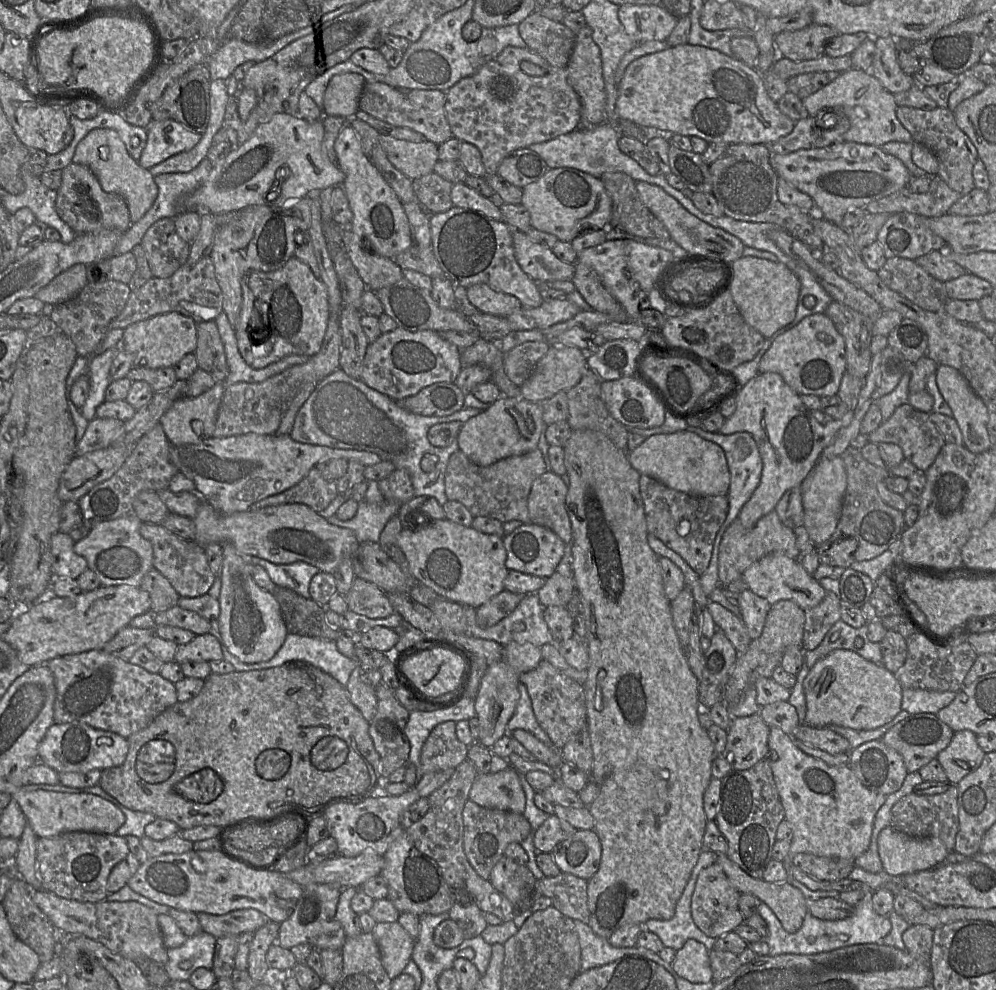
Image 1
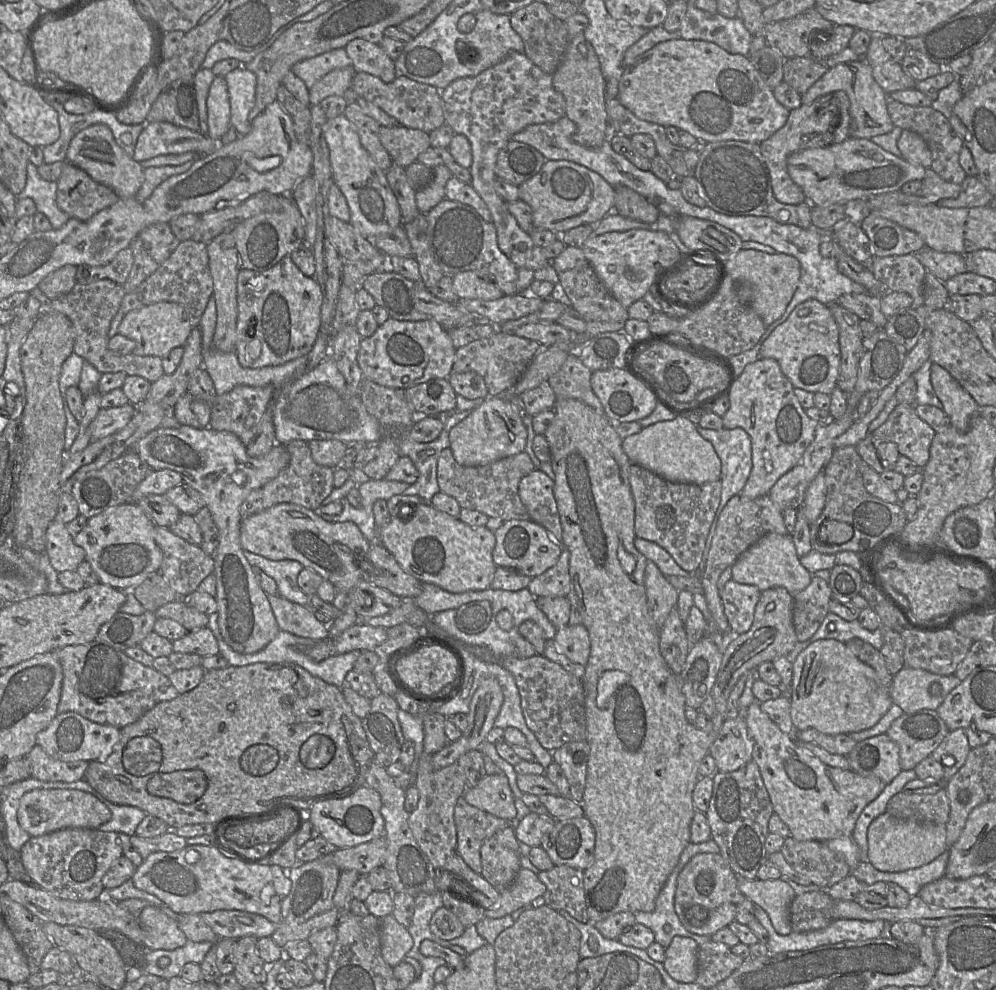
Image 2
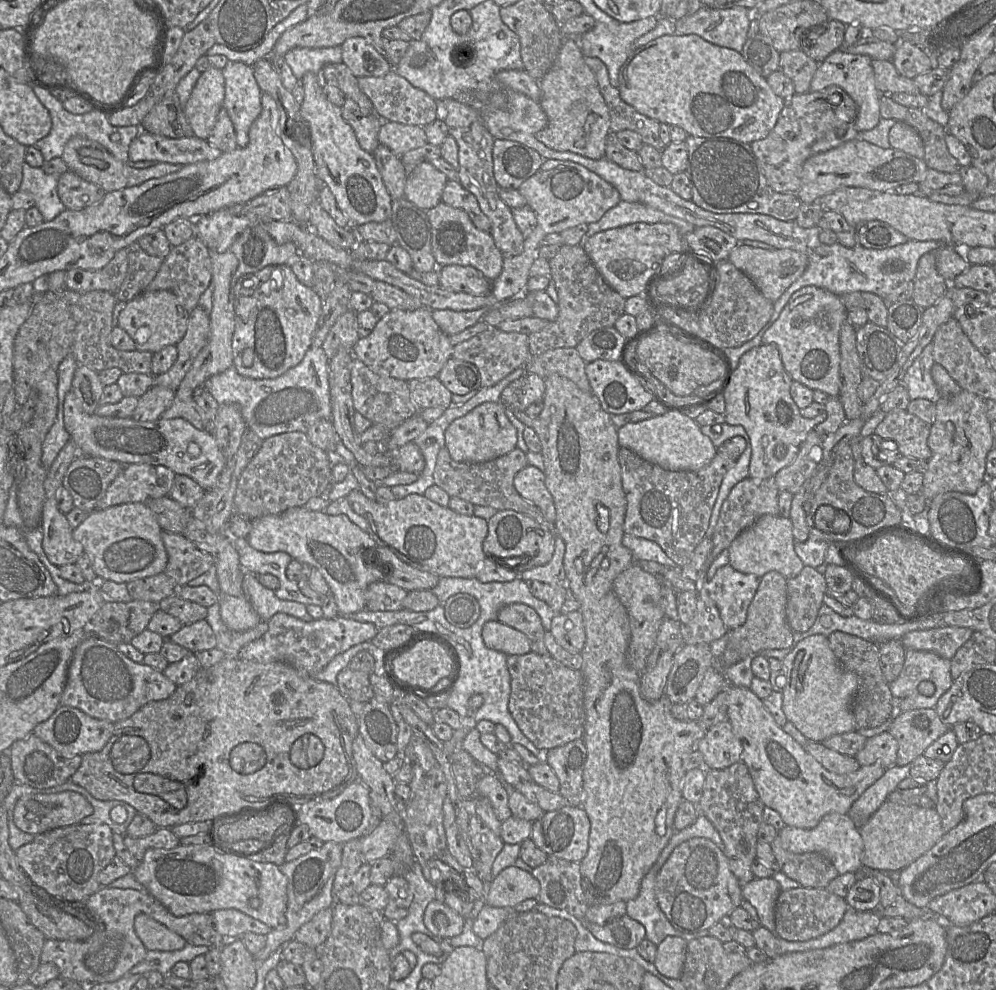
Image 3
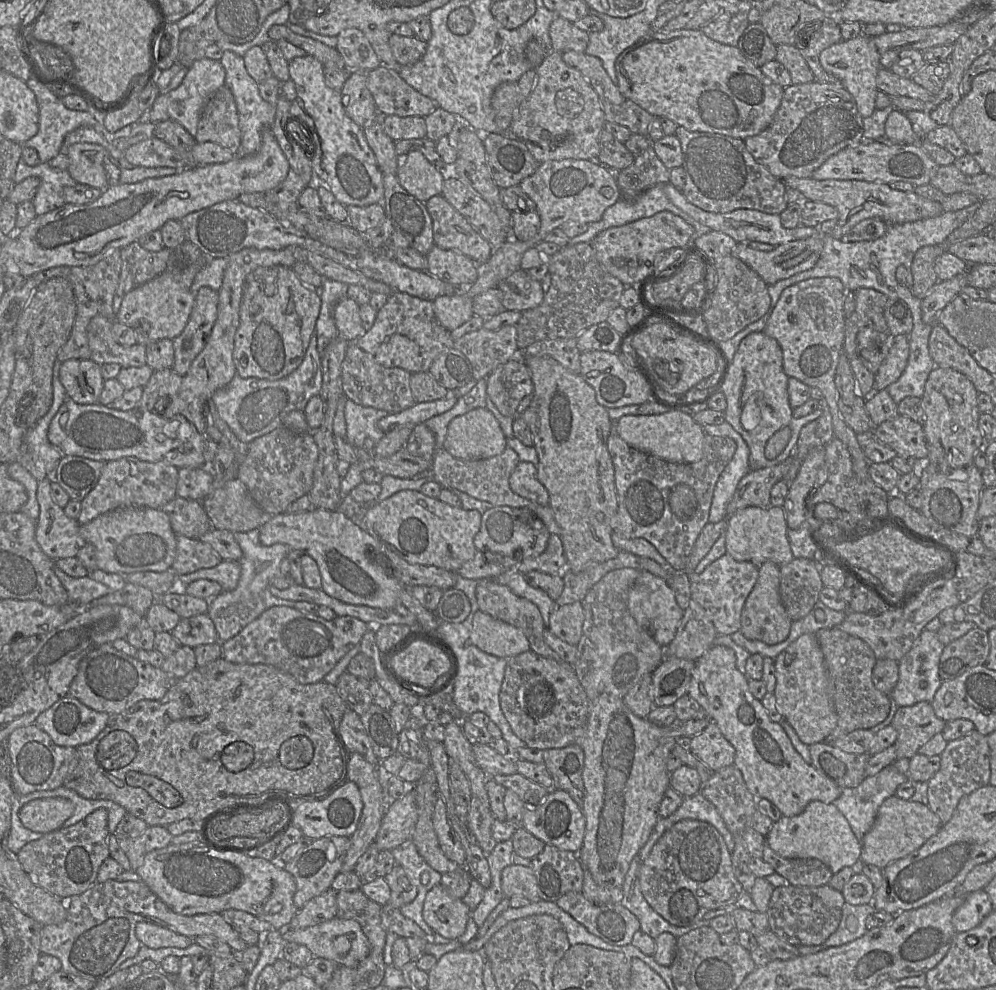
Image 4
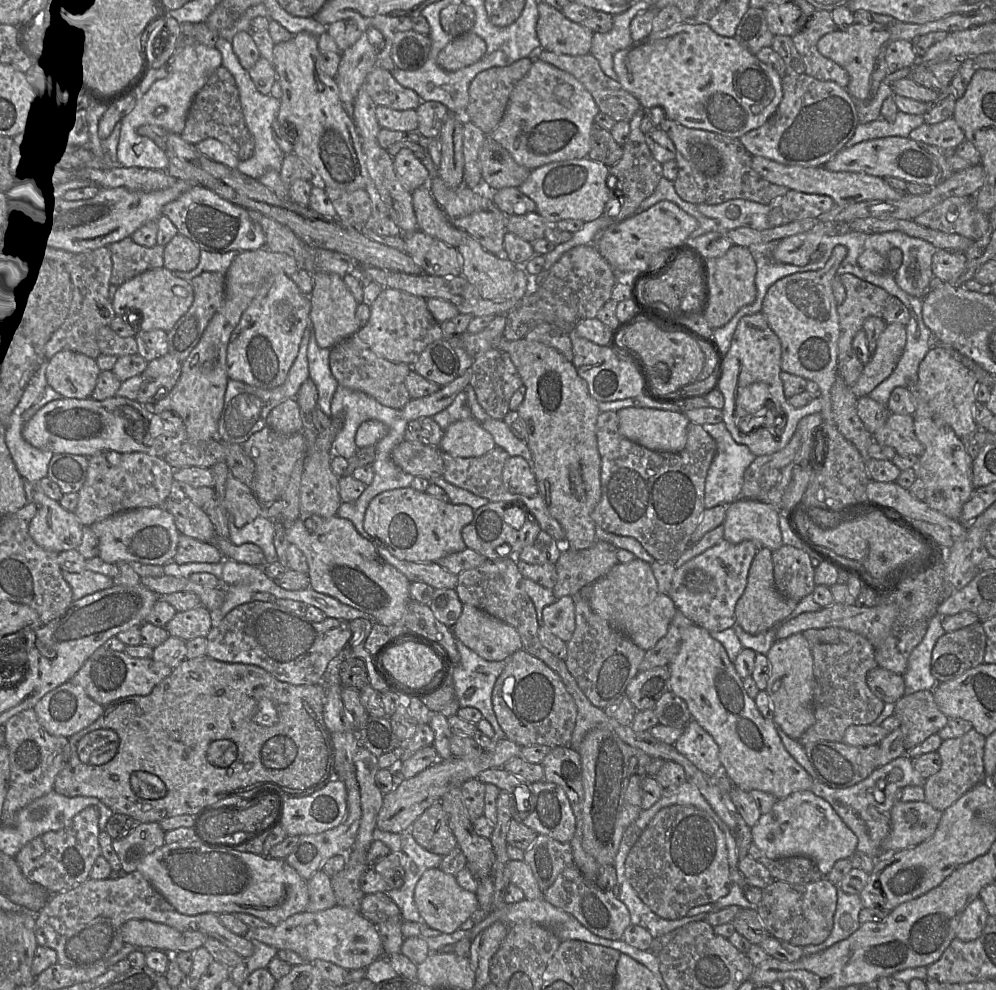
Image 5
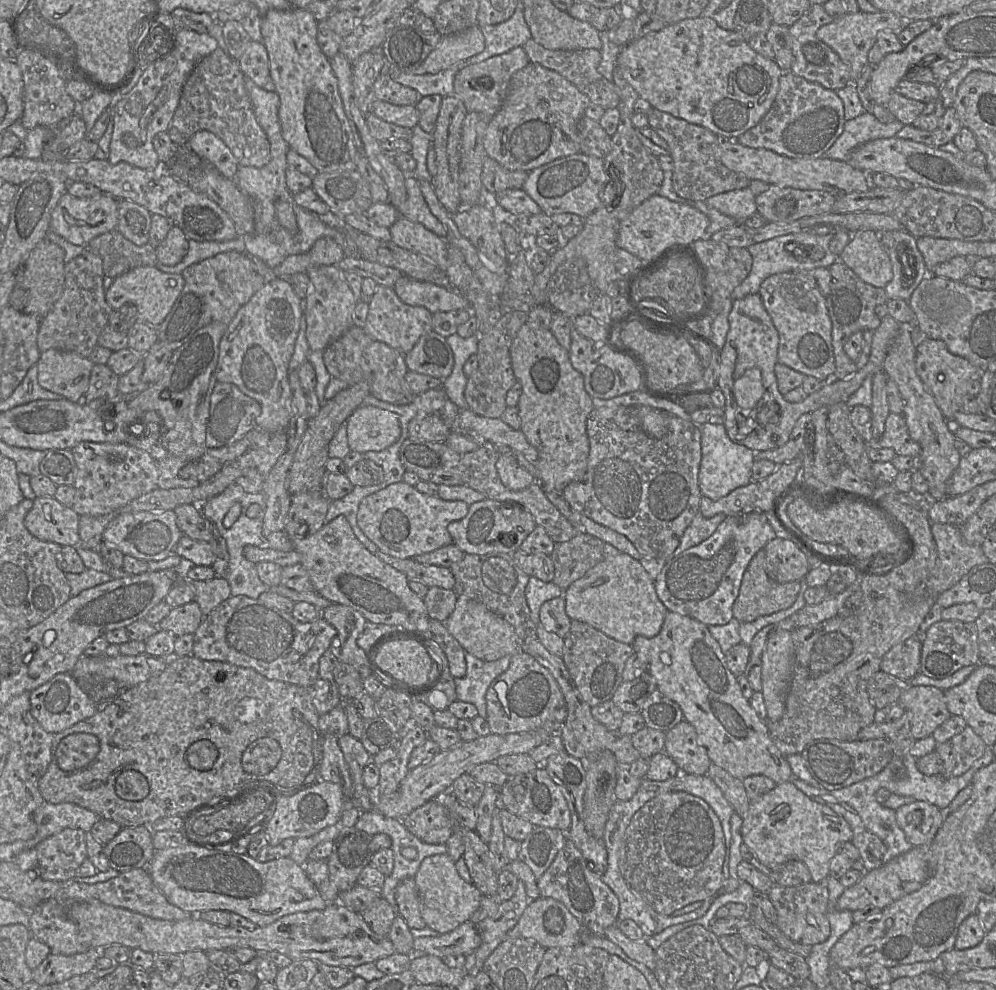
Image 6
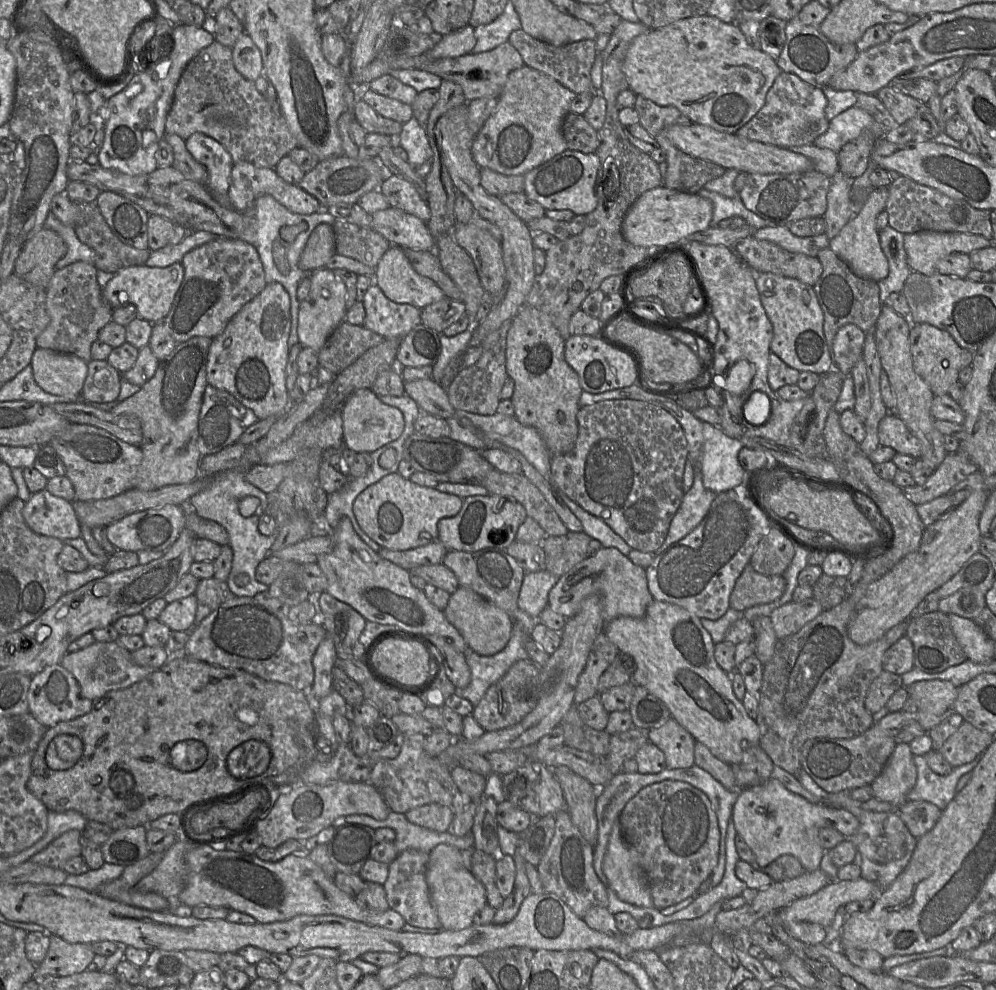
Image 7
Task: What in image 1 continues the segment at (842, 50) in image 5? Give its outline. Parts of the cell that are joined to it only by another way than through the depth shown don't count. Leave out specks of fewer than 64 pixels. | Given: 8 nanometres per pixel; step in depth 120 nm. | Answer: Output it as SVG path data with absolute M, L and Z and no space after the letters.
M851 68L817 92L803 99L809 116L816 117L819 111L829 107L842 107L850 121L850 129L844 135L844 141L881 147L896 141L913 144L911 134L903 127L896 116L897 104L894 94L887 91L873 75Z

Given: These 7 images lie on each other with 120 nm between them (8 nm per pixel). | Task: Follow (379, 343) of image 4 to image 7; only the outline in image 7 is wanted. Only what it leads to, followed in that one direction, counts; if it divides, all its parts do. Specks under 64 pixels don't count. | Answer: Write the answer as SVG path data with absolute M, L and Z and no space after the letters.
M373 283L362 300L365 308L364 326L384 338L403 338L421 322L421 309L411 304L391 301Z

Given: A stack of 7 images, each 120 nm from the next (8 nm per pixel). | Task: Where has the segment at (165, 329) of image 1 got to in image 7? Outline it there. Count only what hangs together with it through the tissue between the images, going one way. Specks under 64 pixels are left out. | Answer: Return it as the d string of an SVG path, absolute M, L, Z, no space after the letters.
M174 263L168 267L149 267L146 265L125 267L114 273L103 287L103 297L113 309L132 304L140 318L150 323L162 322L171 308L183 276L184 268L181 263Z

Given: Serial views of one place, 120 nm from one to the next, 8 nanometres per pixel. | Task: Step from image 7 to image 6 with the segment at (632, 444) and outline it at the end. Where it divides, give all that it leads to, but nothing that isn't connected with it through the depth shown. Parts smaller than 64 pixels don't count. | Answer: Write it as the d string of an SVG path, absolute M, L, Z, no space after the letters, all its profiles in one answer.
M613 406L593 408L586 429L590 444L586 474L580 481L571 482L564 488L563 498L574 511L626 536L643 557L671 557L684 531L699 512L702 497L698 483L702 456L699 427L669 413L669 430L657 439L643 429L636 407Z

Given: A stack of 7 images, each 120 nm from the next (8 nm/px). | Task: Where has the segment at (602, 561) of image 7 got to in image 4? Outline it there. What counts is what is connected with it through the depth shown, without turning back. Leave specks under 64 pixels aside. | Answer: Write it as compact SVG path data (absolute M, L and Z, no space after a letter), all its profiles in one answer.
M641 570L640 575L628 593L628 610L639 625L647 629L655 641L666 648L674 639L683 617L673 590L667 581L649 571Z

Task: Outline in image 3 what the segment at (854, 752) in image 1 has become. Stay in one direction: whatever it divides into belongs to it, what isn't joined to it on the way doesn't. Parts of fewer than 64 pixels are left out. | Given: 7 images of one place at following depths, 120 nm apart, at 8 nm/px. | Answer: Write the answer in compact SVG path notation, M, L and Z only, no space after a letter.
M889 731L869 738L854 758L860 766L880 764L885 769L896 766L898 741Z

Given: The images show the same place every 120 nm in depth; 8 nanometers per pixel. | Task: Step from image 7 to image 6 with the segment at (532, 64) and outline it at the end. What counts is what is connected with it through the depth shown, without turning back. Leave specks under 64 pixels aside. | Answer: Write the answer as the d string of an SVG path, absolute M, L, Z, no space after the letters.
M533 39L528 40L522 48L527 53L530 63L539 64L559 73L580 92L585 94L591 103L599 105L605 110L617 108L620 99L616 86L598 72L598 65L601 62L600 51L592 48L582 50L549 50L536 43Z

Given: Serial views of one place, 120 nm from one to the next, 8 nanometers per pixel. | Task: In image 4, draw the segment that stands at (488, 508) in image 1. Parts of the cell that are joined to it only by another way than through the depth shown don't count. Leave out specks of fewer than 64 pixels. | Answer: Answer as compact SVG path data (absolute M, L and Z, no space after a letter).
M506 447L499 455L479 460L461 460L454 458L445 449L435 451L432 459L433 481L442 488L456 489L469 496L491 503L493 506L509 506L512 508L528 509L538 517L549 530L550 534L560 536L560 527L557 524L552 509L532 502L514 493L509 486L509 477L520 462L515 450Z

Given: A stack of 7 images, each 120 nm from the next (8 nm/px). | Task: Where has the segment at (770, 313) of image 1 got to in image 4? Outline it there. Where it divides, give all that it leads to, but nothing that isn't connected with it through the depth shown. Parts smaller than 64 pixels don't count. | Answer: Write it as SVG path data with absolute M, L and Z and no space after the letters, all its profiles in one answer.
M810 237L778 245L772 251L755 250L739 242L731 255L754 270L767 285L772 285L815 266L822 250L822 240Z

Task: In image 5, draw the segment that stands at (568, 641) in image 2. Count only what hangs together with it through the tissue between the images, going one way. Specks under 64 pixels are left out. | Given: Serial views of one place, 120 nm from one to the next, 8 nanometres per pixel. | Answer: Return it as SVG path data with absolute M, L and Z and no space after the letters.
M564 596L544 607L542 611L543 626L553 635L567 643L575 630L575 600Z

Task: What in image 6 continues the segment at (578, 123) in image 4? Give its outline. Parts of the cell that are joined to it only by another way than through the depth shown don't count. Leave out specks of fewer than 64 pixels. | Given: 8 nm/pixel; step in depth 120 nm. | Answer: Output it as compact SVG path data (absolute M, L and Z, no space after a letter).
M529 63L510 79L505 101L500 110L489 120L483 144L488 157L511 171L530 172L558 158L580 152L577 122L584 115L590 99L559 73L539 64Z

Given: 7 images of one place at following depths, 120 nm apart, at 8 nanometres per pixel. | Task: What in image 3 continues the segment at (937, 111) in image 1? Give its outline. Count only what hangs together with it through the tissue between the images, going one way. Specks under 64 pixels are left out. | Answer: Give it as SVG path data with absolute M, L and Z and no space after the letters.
M880 94L880 115L913 127L924 145L924 161L928 168L945 173L956 173L960 169L958 161L949 153L945 136L947 128L928 118L921 109L896 103L890 95Z

